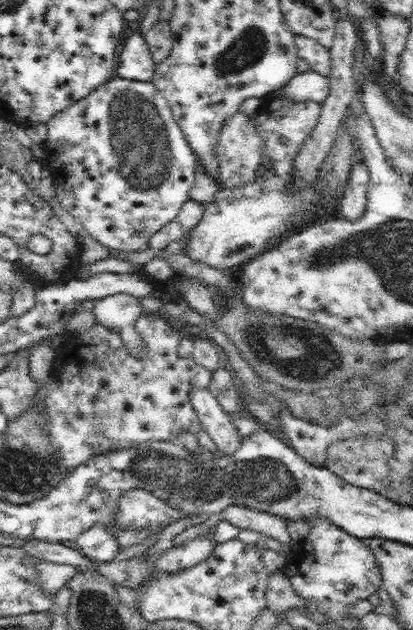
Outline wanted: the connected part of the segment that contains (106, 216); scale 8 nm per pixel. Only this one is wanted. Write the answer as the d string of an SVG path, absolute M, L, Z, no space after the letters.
M118 76L59 112L46 125L47 139L39 152L49 169L61 206L88 231L89 237L110 250L132 253L148 249L155 233L179 214L198 171L196 154L174 120L164 94L151 81Z

